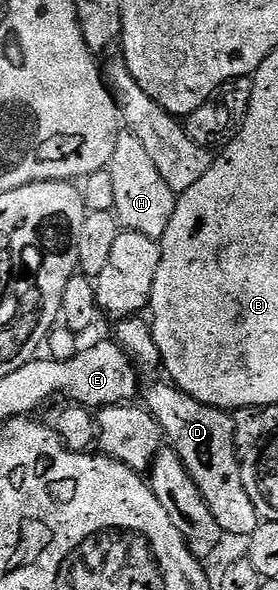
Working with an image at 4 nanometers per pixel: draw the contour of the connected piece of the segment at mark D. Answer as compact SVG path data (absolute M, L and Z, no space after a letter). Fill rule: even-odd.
M155 380L148 388L146 385L142 389L142 403L158 422L166 443L175 449L185 470L201 490L209 506L209 514L217 518L217 526L221 526L228 537L249 538L253 530L257 530L261 518L249 494L245 494L243 469L240 468L235 453L235 426L232 417L226 411L197 402L188 392L163 380Z

